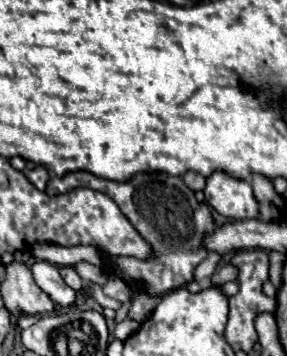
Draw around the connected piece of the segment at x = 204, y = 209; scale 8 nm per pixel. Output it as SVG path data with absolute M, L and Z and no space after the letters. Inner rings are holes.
M72 171L66 173L64 177L54 175L46 187L46 193L60 195L76 187L90 187L110 195L120 207L120 211L126 215L126 219L138 229L138 233L152 243L154 259L148 261L140 261L132 257L110 259L112 265L120 267L128 279L146 281L150 295L166 293L170 289L184 287L186 283L192 281L192 273L196 265L208 255L208 251L200 245L204 233L214 229L214 221L210 217L208 205L196 201L194 191L184 185L182 177L170 177L166 173L138 173L124 183L116 183L116 181L100 179L88 171Z

